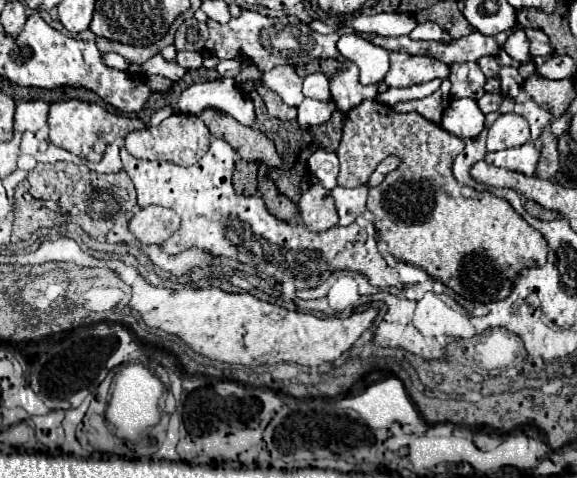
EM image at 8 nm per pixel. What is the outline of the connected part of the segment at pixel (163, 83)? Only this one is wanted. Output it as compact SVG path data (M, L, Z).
M155 75L155 77L147 77L147 81L149 81L149 89L155 91L155 93L165 91L165 89L169 89L169 87L173 85L173 81L169 81L169 79L165 79L165 77L159 77L159 75Z

